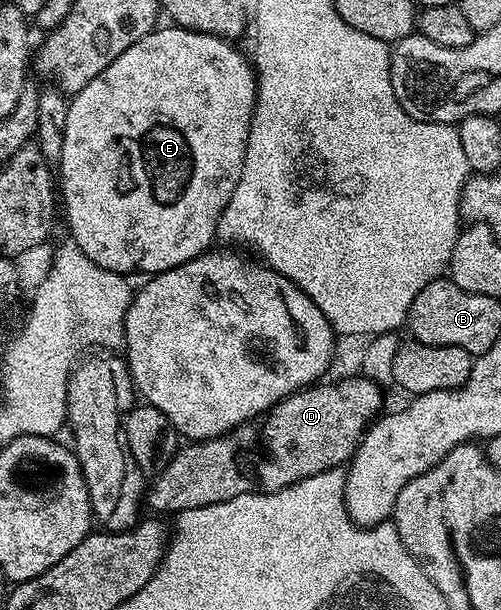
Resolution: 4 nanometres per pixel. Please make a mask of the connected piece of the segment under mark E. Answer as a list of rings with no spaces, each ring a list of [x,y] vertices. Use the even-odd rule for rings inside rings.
[[[169,27],[170,29],[162,28],[155,28],[153,33],[144,35],[144,39],[140,39],[140,43],[132,43],[132,47],[128,47],[128,51],[124,51],[124,55],[116,55],[116,59],[112,59],[112,63],[108,63],[108,67],[104,67],[104,71],[100,71],[100,75],[96,75],[96,79],[92,79],[92,83],[88,83],[88,87],[84,87],[79,93],[73,94],[69,98],[68,127],[64,127],[64,147],[62,148],[62,160],[60,162],[60,168],[62,168],[62,177],[60,173],[60,201],[61,204],[62,201],[66,204],[66,221],[70,224],[69,236],[78,244],[80,251],[84,251],[84,255],[88,255],[88,259],[92,259],[92,263],[96,263],[113,273],[121,273],[123,275],[131,275],[130,273],[146,273],[145,275],[163,273],[169,269],[180,267],[192,259],[196,259],[211,248],[210,240],[212,242],[215,240],[220,215],[224,211],[224,207],[228,207],[228,203],[232,199],[232,191],[236,191],[236,183],[240,183],[240,175],[244,167],[244,151],[248,143],[248,131],[252,123],[252,115],[254,114],[254,101],[258,98],[256,70],[251,58],[247,54],[245,57],[234,46],[237,44],[231,43],[225,37],[218,37],[215,33],[197,33],[191,29],[180,29],[177,27]]]

